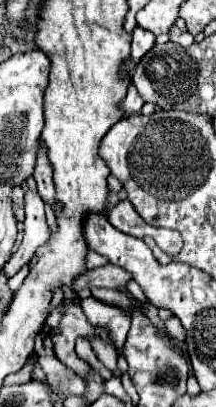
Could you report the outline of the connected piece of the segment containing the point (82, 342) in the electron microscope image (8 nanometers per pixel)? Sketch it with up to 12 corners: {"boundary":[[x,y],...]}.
{"boundary":[[76,340],[75,351],[103,380],[113,376],[96,357],[90,342]]}

